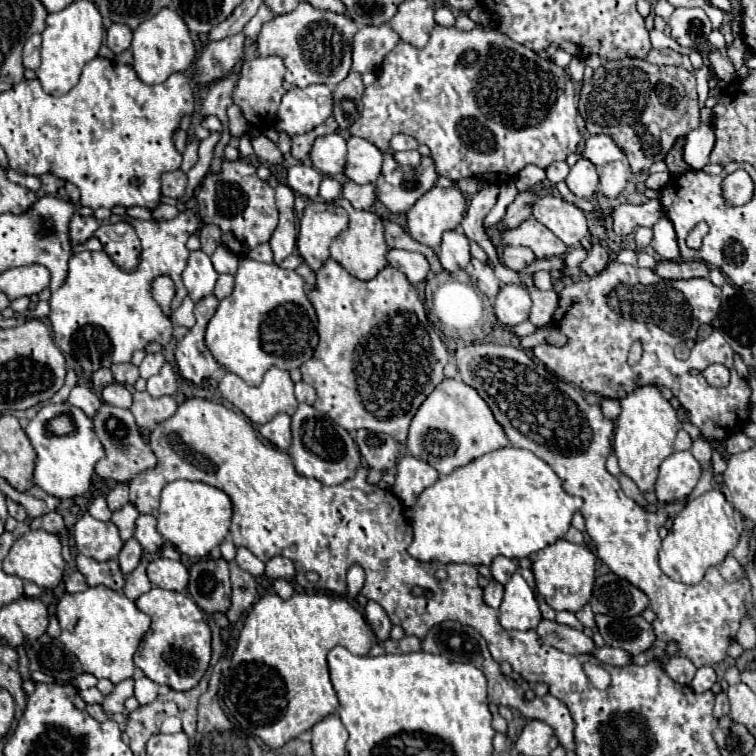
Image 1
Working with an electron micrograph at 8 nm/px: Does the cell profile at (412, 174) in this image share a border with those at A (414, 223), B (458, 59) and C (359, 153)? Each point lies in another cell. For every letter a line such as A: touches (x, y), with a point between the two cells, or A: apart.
A: touches (418, 198)
B: touches (434, 166)
C: touches (381, 168)

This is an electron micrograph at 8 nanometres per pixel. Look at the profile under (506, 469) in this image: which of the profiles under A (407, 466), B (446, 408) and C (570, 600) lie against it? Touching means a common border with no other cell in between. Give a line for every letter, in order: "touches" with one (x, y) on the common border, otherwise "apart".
A: touches (424, 490)
B: touches (474, 459)
C: touches (545, 547)

